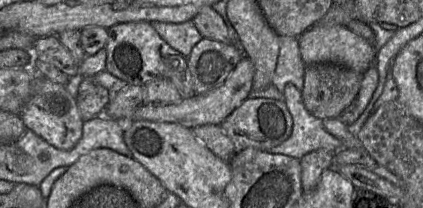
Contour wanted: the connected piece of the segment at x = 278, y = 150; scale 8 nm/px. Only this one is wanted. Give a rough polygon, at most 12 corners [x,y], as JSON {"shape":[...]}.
{"shape":[[287,84],[252,90],[250,98],[284,101],[290,137],[268,153],[300,160],[319,149],[336,153],[341,141],[306,109],[301,91]]}

